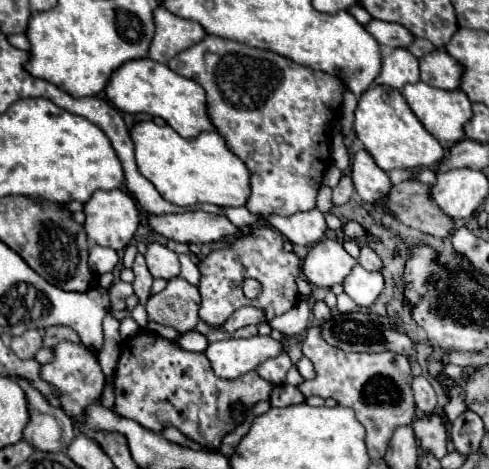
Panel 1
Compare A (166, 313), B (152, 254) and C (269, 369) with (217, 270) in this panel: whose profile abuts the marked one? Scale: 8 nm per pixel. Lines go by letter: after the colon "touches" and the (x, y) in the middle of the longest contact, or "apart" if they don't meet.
A: touches (200, 302)
B: apart
C: apart

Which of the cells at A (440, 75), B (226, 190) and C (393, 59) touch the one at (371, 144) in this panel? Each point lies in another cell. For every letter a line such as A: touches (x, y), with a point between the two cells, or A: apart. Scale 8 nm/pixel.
A: apart
B: apart
C: touches (388, 85)

